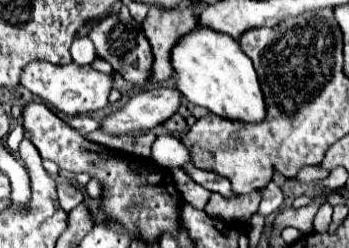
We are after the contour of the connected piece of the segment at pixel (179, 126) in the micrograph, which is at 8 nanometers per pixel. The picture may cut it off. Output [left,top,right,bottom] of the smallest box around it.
[163,113,187,133]

